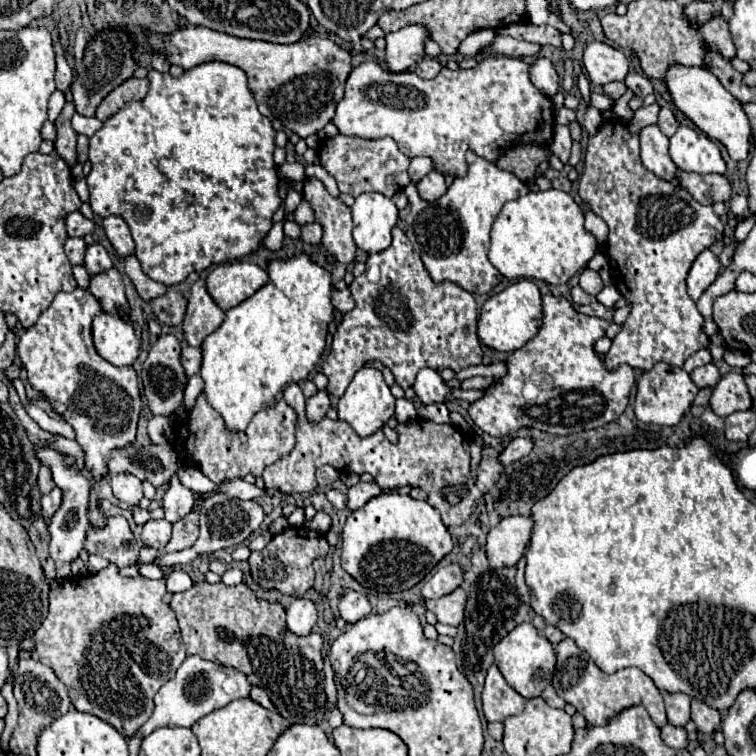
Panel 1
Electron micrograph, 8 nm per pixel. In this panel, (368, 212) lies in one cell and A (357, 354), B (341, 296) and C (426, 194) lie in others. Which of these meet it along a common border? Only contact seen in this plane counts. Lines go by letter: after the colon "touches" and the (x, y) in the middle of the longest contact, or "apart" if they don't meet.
A: touches (389, 244)
B: apart
C: apart

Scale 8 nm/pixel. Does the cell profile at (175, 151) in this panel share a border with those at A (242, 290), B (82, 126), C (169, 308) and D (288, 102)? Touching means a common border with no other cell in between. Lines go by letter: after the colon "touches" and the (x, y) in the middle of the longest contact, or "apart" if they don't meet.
A: touches (231, 261)
B: touches (96, 131)
C: touches (184, 279)
D: touches (247, 81)

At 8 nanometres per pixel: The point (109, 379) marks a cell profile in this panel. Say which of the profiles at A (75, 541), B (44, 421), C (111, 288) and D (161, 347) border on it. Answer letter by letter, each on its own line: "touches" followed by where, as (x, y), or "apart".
A: touches (86, 478)
B: touches (65, 421)
C: touches (96, 298)
D: touches (140, 384)

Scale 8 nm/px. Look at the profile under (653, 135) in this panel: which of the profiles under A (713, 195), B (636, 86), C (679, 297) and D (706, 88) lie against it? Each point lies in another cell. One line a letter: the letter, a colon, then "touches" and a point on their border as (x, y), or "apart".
A: touches (677, 177)
B: apart
C: touches (648, 169)
D: apart

